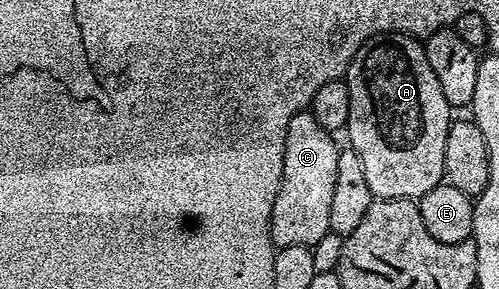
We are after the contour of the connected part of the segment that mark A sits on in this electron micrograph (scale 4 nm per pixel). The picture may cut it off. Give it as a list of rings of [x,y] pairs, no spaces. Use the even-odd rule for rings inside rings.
[[[392,31],[388,35],[373,35],[371,39],[367,39],[364,45],[360,45],[360,49],[356,49],[356,57],[352,57],[352,61],[348,65],[348,69],[345,73],[345,81],[348,85],[348,121],[344,128],[344,135],[350,138],[348,143],[349,150],[354,151],[360,157],[361,163],[364,164],[364,177],[368,181],[368,189],[372,189],[375,199],[413,199],[415,201],[422,198],[424,193],[428,193],[434,187],[437,187],[439,183],[443,182],[446,170],[444,169],[444,145],[448,145],[448,129],[452,122],[452,108],[450,102],[444,97],[444,92],[440,90],[440,81],[436,81],[436,73],[432,73],[432,65],[428,65],[428,57],[426,56],[425,46],[413,35],[401,35],[399,31]]]

